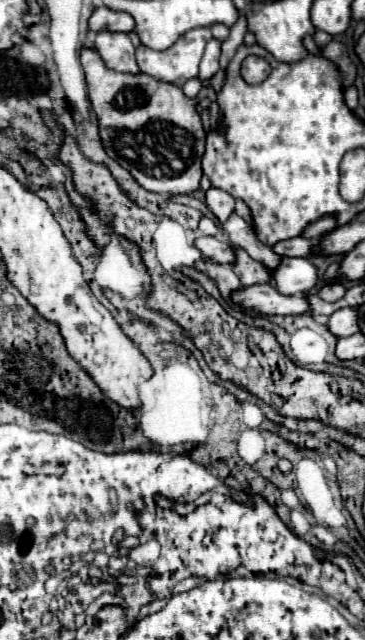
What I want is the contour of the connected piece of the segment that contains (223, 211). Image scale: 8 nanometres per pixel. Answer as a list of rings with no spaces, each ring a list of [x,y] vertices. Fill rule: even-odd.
[[[209,188],[209,190],[207,190],[207,206],[209,206],[209,210],[219,218],[219,222],[223,224],[223,222],[233,214],[235,198],[229,196],[227,192],[219,190],[219,188]]]

